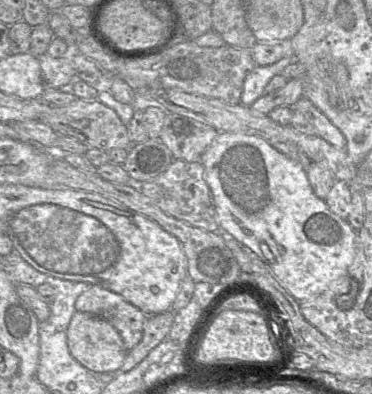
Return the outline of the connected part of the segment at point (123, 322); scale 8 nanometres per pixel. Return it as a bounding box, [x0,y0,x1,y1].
[75,285,148,351]

